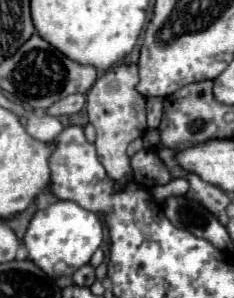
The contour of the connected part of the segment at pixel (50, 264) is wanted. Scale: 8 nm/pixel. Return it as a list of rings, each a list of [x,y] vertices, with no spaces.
[[[43,193],[37,199],[36,215],[24,235],[28,259],[36,263],[46,275],[72,275],[76,269],[86,265],[94,251],[102,245],[104,229],[98,213],[80,207],[74,201],[56,199],[51,193]]]

